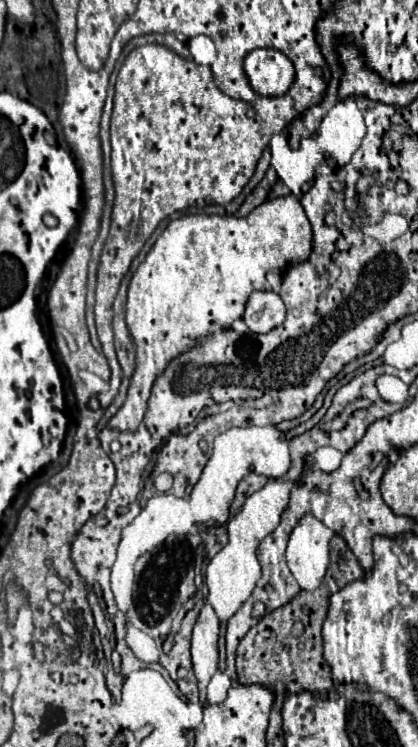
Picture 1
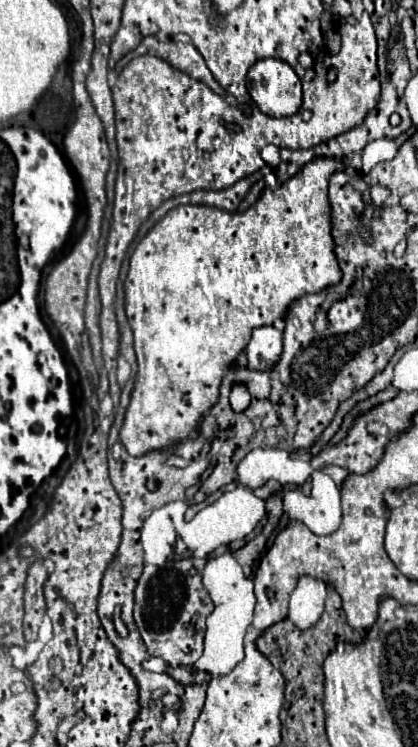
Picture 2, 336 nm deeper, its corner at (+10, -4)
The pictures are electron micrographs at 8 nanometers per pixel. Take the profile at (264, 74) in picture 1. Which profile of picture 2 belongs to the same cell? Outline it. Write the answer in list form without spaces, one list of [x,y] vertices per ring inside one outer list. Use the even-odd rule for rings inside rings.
[[[278,58],[258,60],[248,72],[248,92],[258,108],[274,118],[292,116],[302,106],[302,84],[296,72]]]

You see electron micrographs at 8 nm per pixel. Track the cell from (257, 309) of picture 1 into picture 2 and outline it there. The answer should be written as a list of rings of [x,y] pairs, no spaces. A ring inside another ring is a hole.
[[[274,326],[256,328],[252,332],[250,344],[246,346],[246,356],[250,370],[272,370],[282,356],[282,332]]]

